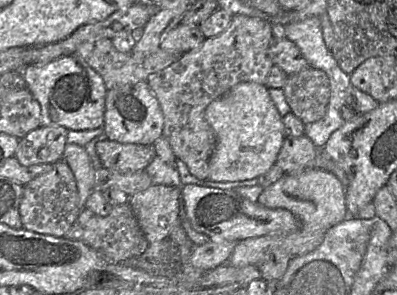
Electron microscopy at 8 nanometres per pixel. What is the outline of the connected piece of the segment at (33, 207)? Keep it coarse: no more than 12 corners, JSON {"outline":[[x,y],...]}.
{"outline":[[68,164],[23,186],[22,228],[63,237],[81,210]]}

